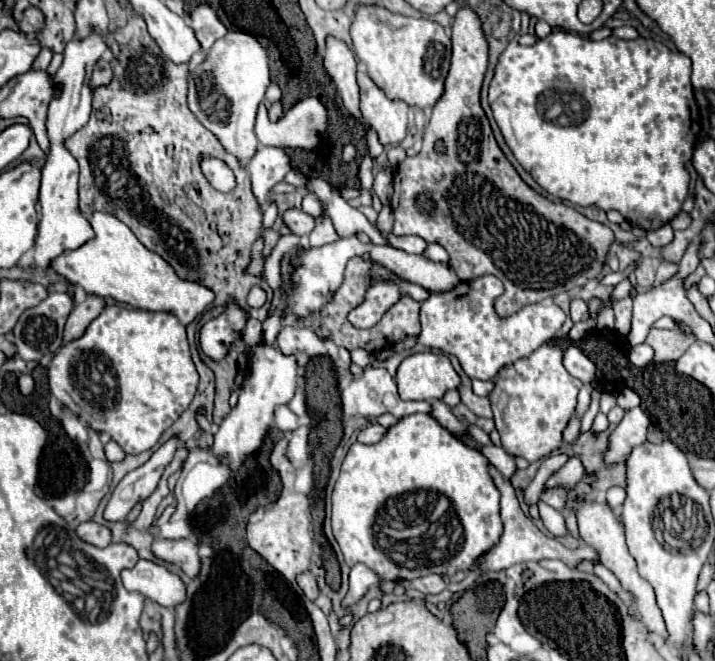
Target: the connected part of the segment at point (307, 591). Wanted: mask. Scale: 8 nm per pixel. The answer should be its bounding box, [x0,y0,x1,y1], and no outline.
[296,571,320,599]

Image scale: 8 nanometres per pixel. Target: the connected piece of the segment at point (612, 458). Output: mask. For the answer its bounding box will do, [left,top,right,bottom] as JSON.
[604,407,648,467]

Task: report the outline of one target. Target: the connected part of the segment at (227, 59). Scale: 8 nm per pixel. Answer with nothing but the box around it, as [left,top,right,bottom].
[188,27,270,167]

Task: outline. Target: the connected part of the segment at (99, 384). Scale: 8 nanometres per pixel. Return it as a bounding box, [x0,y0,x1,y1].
[48,307,198,455]

